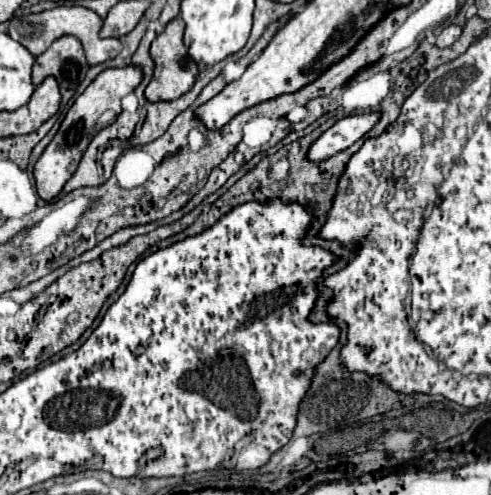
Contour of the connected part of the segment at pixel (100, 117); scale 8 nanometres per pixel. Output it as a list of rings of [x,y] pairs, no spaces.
[[[136,66],[108,68],[74,100],[74,104],[70,106],[66,118],[62,120],[56,136],[46,146],[46,150],[42,152],[42,156],[38,158],[38,162],[34,166],[36,192],[44,202],[50,202],[52,198],[56,198],[60,194],[64,184],[76,172],[80,158],[82,158],[84,150],[88,148],[90,140],[100,132],[100,126],[106,128],[108,124],[112,124],[116,120],[116,116],[122,112],[122,106],[120,106],[122,98],[126,94],[130,94],[138,86],[140,80],[142,80],[142,72]]]

